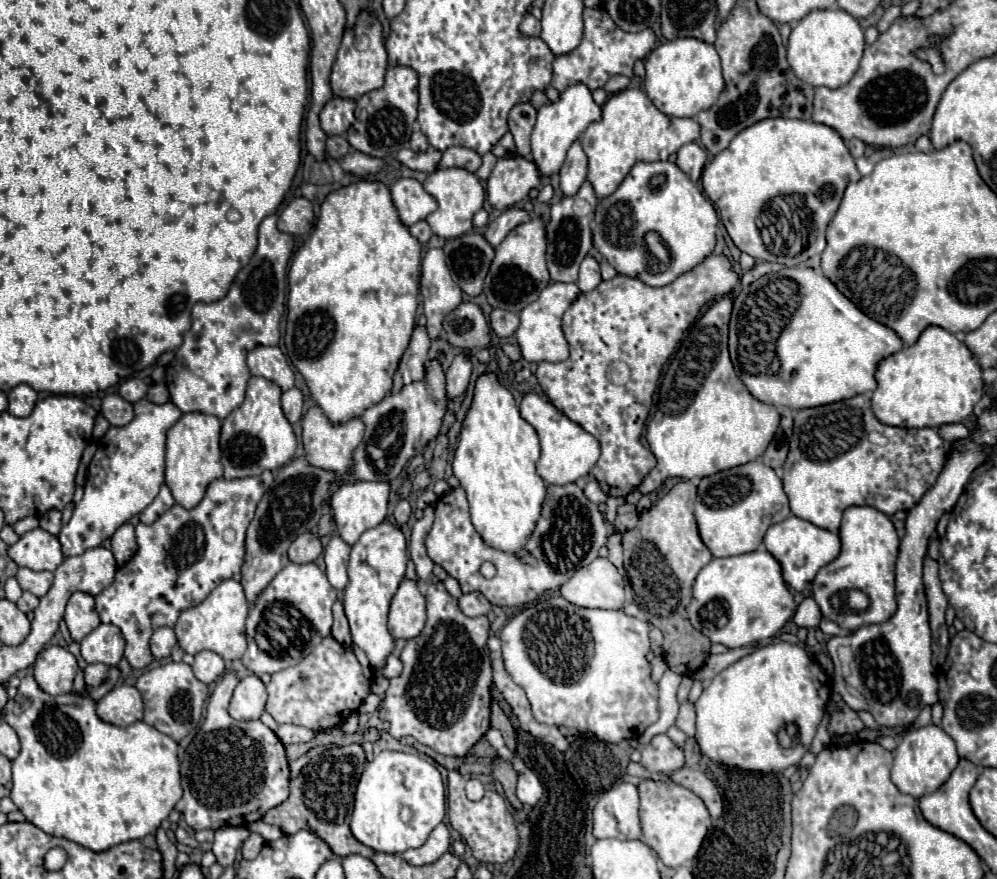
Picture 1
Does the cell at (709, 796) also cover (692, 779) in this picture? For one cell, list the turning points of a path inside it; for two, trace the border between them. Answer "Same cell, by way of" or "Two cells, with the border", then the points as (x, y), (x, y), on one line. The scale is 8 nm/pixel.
Same cell, by way of (701, 787)

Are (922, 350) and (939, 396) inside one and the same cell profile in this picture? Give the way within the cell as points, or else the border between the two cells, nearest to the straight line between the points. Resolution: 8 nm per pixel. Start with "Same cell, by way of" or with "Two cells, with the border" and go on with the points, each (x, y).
Same cell, by way of (917, 355)

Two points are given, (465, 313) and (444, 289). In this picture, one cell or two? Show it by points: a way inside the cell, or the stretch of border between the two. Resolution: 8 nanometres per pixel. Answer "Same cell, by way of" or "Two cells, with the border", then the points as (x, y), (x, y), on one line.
Two cells, with the border (443, 336), (444, 318), (450, 312), (453, 312), (453, 309), (456, 309), (463, 301)

